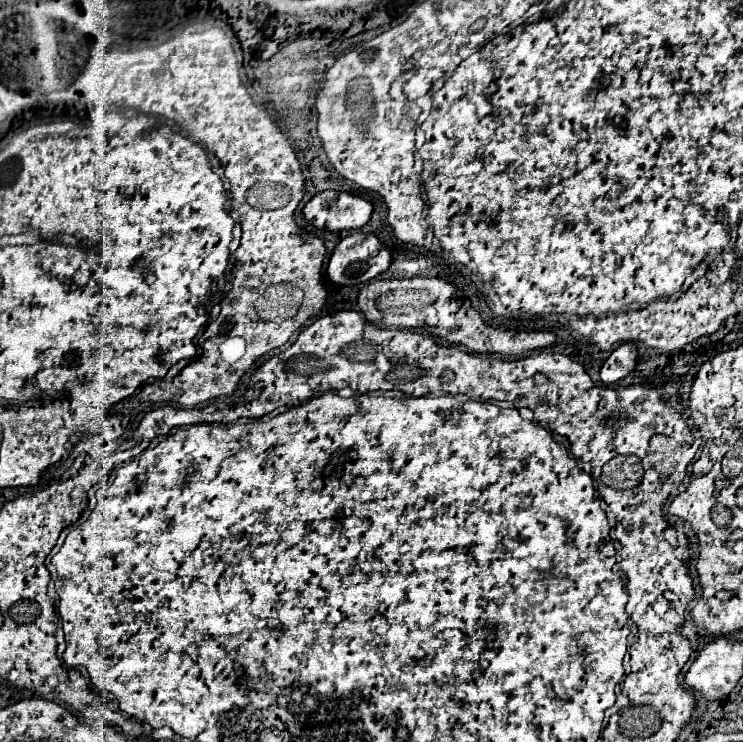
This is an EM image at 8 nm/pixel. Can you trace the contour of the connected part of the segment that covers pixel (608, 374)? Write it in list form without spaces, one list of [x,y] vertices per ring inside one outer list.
[[[623,343],[619,345],[609,357],[607,361],[603,363],[601,371],[599,371],[599,377],[605,385],[611,385],[619,379],[623,379],[633,367],[635,367],[635,361],[637,361],[637,349],[633,343]]]

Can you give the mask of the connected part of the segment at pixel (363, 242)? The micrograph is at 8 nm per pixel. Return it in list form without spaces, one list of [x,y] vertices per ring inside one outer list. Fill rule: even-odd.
[[[351,233],[337,243],[327,263],[327,279],[335,285],[365,285],[391,263],[391,253],[375,235]]]

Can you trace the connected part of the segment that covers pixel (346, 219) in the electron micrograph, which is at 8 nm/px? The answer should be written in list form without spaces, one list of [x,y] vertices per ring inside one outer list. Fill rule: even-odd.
[[[343,191],[315,193],[303,209],[305,221],[319,229],[349,231],[363,227],[373,213],[373,205],[363,197]]]

